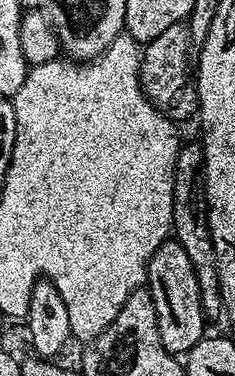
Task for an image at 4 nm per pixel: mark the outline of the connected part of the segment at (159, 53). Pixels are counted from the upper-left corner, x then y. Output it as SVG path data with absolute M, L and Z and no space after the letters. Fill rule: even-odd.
M181 22L162 30L158 38L147 41L140 53L140 85L148 101L163 116L169 116L173 122L181 122L187 116L195 117L198 101L195 87L190 83L190 64L188 59L194 56L187 23Z

